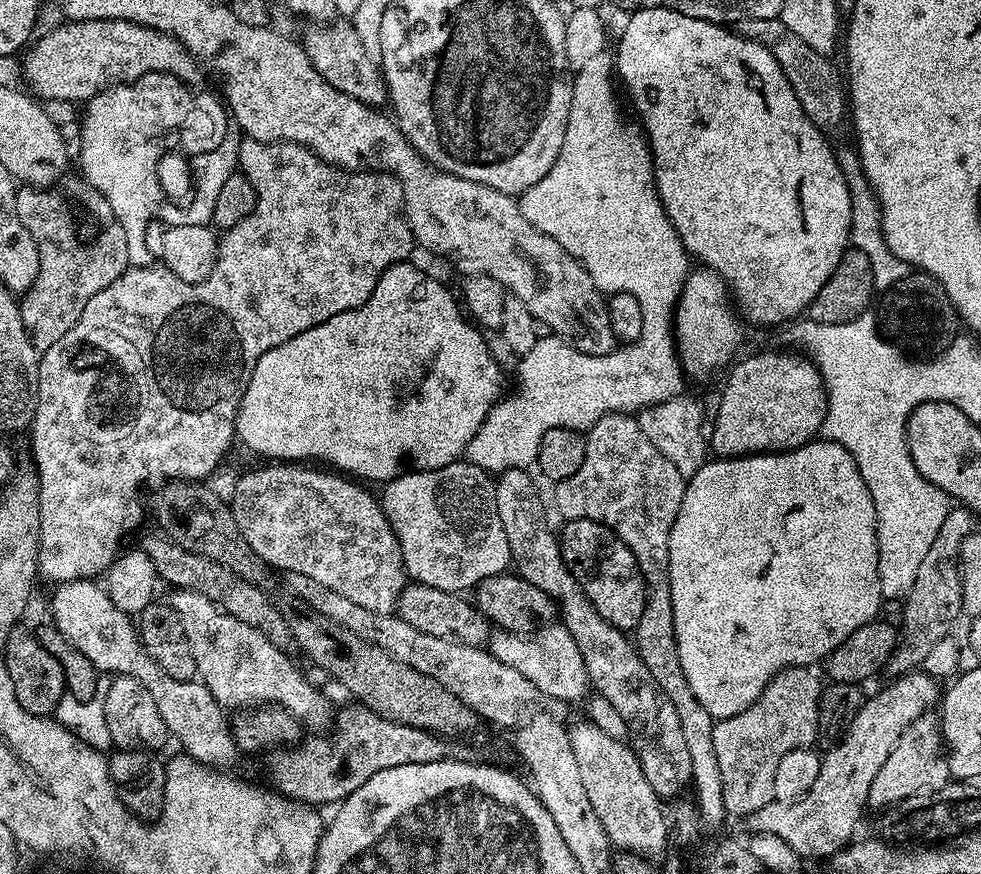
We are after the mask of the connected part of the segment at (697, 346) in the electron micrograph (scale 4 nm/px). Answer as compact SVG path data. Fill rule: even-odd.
M703 266L689 271L684 280L684 288L680 291L680 298L674 305L674 335L676 347L680 357L684 375L689 381L704 380L711 372L716 372L719 368L727 369L733 363L736 351L740 348L740 343L744 340L744 328L740 325L742 316L735 307L734 300L728 291L728 283L725 282L717 272Z

